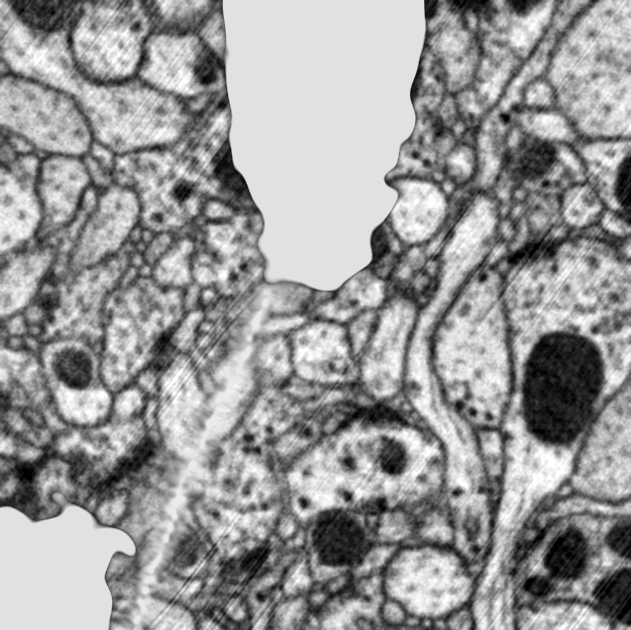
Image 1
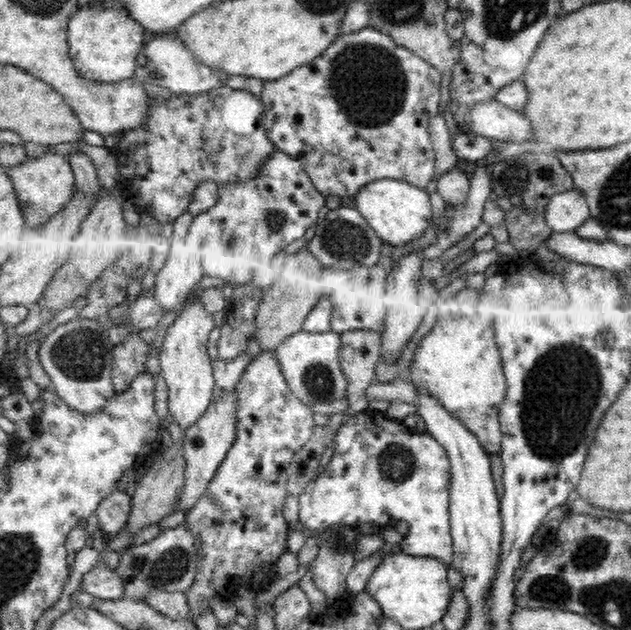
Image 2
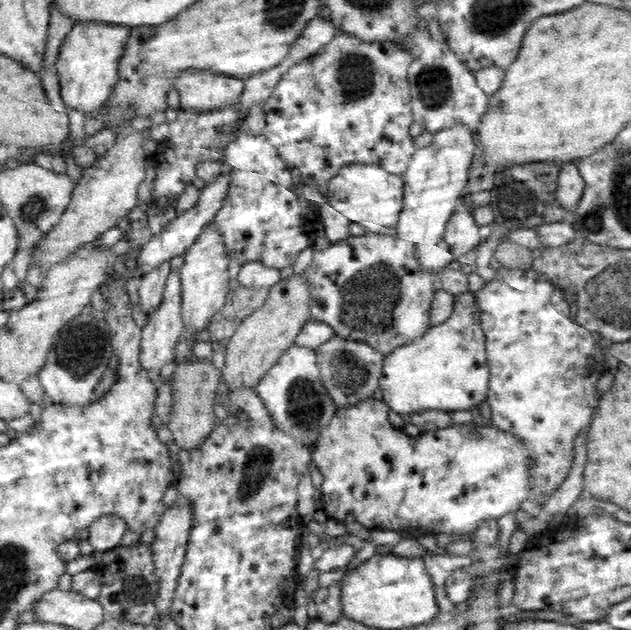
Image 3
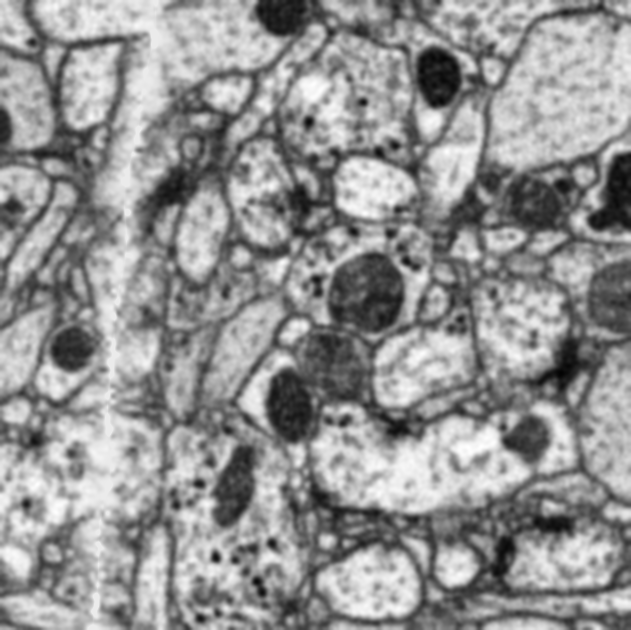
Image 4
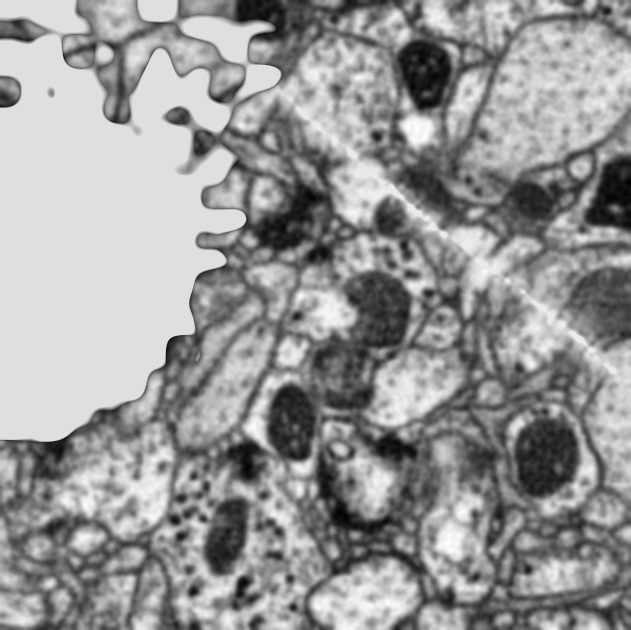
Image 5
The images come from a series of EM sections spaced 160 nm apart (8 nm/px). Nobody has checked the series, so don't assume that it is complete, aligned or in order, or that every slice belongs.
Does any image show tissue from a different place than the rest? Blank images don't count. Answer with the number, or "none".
none

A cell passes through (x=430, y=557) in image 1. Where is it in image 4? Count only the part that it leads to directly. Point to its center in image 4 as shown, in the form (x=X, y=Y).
(x=378, y=582)

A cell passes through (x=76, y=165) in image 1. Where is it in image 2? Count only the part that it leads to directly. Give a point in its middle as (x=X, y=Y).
(x=45, y=184)

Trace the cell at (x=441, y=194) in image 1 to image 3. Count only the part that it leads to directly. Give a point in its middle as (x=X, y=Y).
(x=368, y=196)

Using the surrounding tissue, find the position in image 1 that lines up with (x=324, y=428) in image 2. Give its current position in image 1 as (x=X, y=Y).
(x=321, y=419)

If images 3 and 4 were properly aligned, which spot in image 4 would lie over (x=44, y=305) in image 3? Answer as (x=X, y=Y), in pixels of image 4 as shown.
(x=33, y=307)

